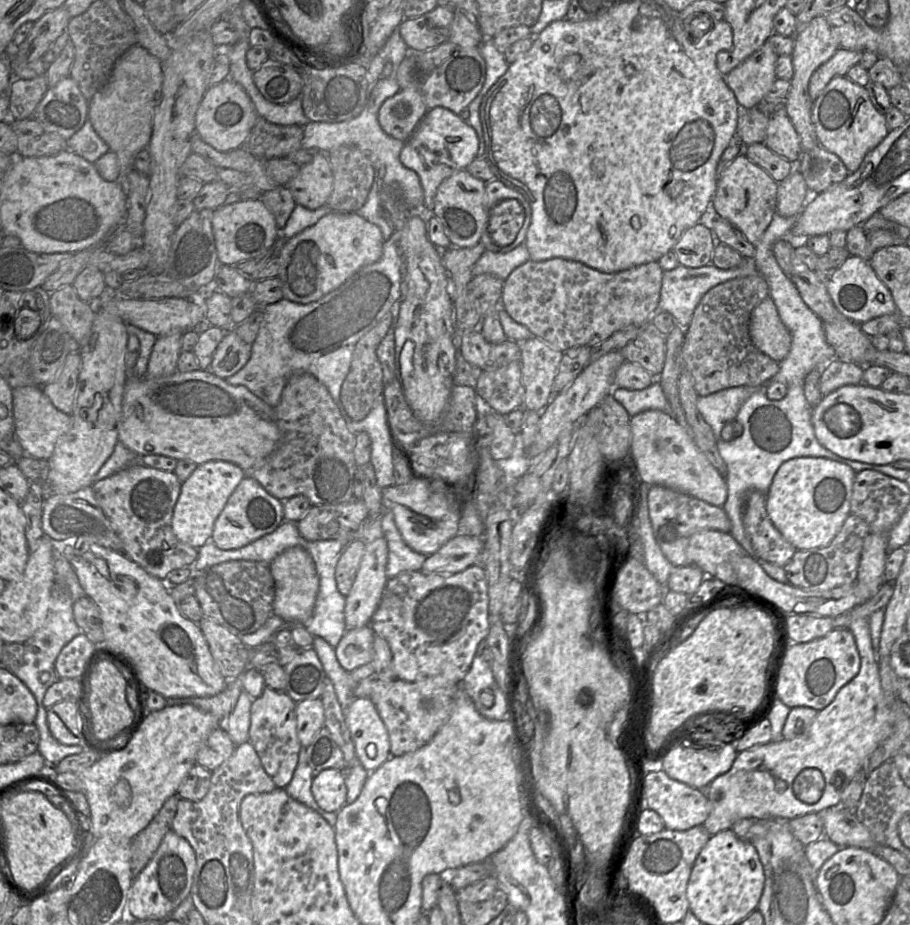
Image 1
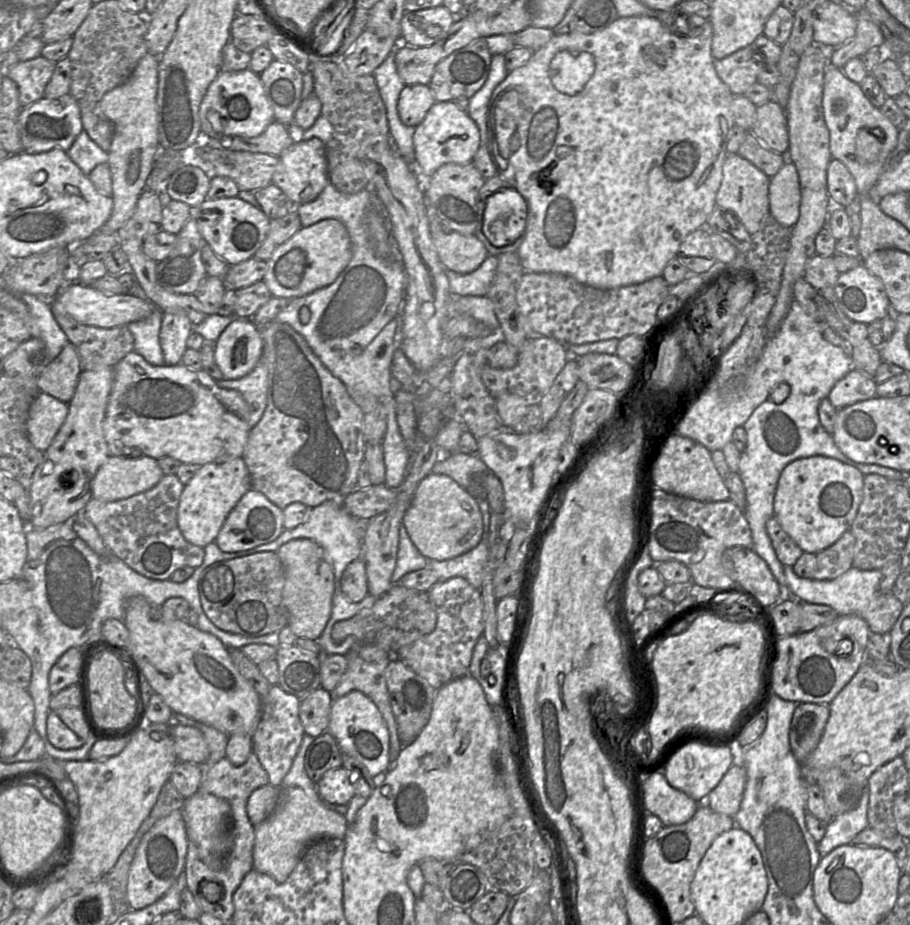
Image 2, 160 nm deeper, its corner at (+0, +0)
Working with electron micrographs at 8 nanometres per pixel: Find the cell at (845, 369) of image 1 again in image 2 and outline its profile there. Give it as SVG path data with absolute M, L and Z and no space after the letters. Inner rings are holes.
M852 368L831 389L828 399L836 409L877 396L877 383L869 375Z

